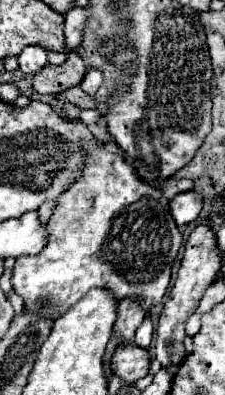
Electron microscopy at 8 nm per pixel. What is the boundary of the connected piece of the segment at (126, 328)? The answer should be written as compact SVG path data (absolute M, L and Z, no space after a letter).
M125 298L123 302L119 302L119 318L115 322L113 336L121 336L123 338L121 344L133 342L135 330L139 328L143 318L145 318L143 306L139 306L139 302L131 302L131 298Z

